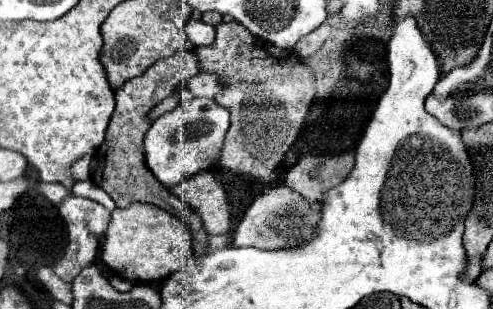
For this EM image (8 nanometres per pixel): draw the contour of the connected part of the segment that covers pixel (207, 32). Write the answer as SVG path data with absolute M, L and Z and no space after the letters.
M189 19L185 25L185 31L193 45L211 45L215 41L215 27L199 19Z

